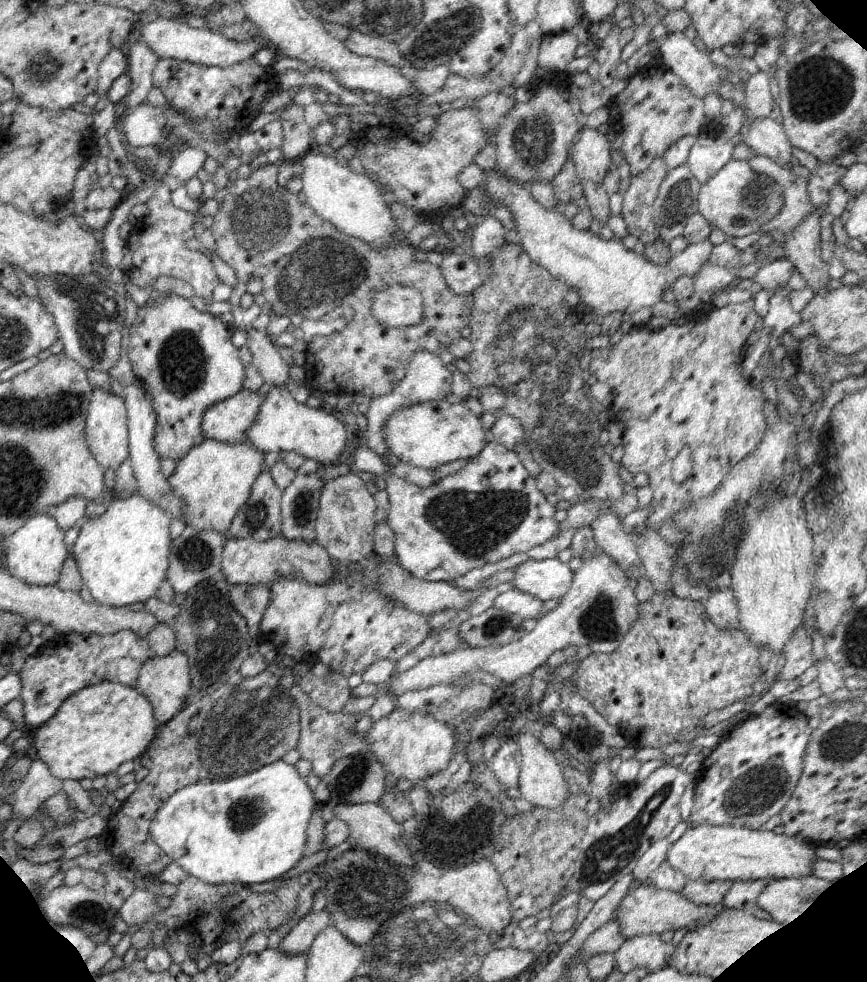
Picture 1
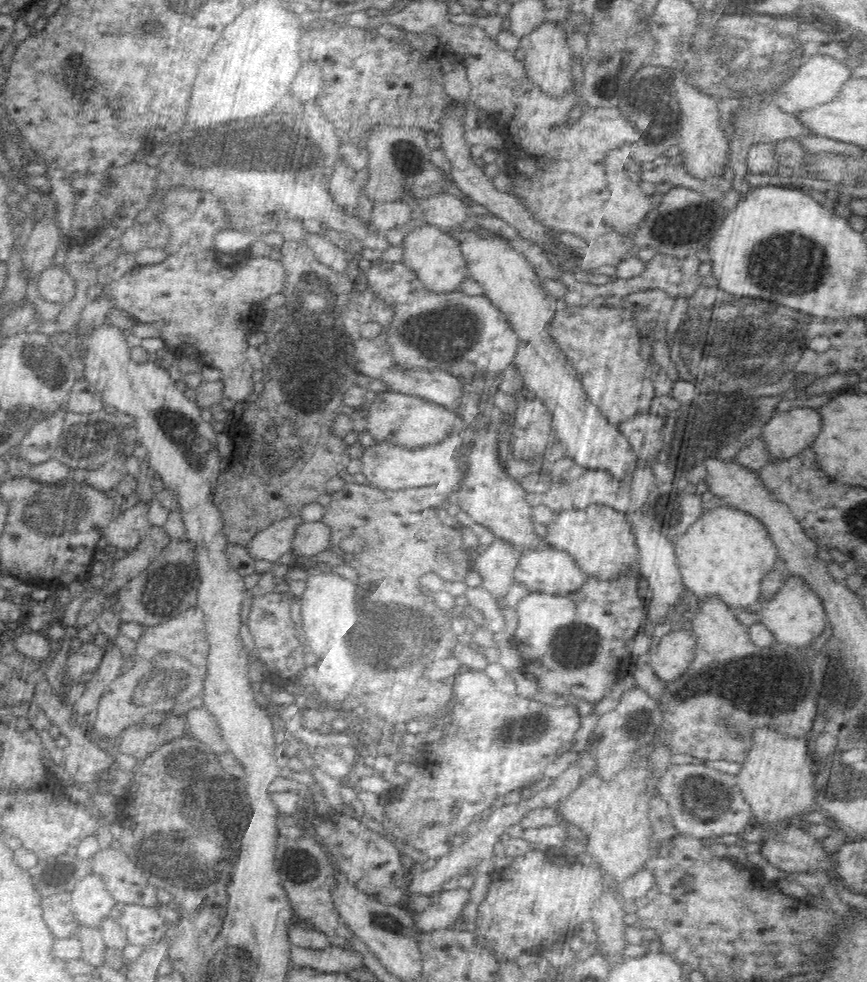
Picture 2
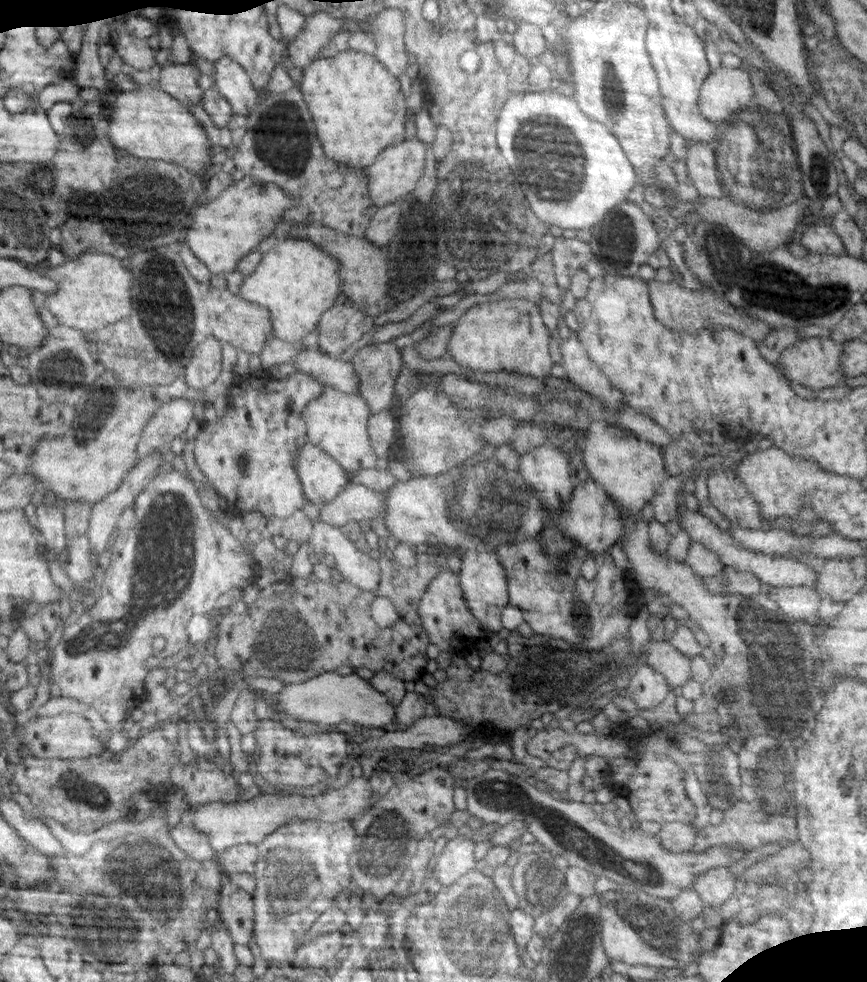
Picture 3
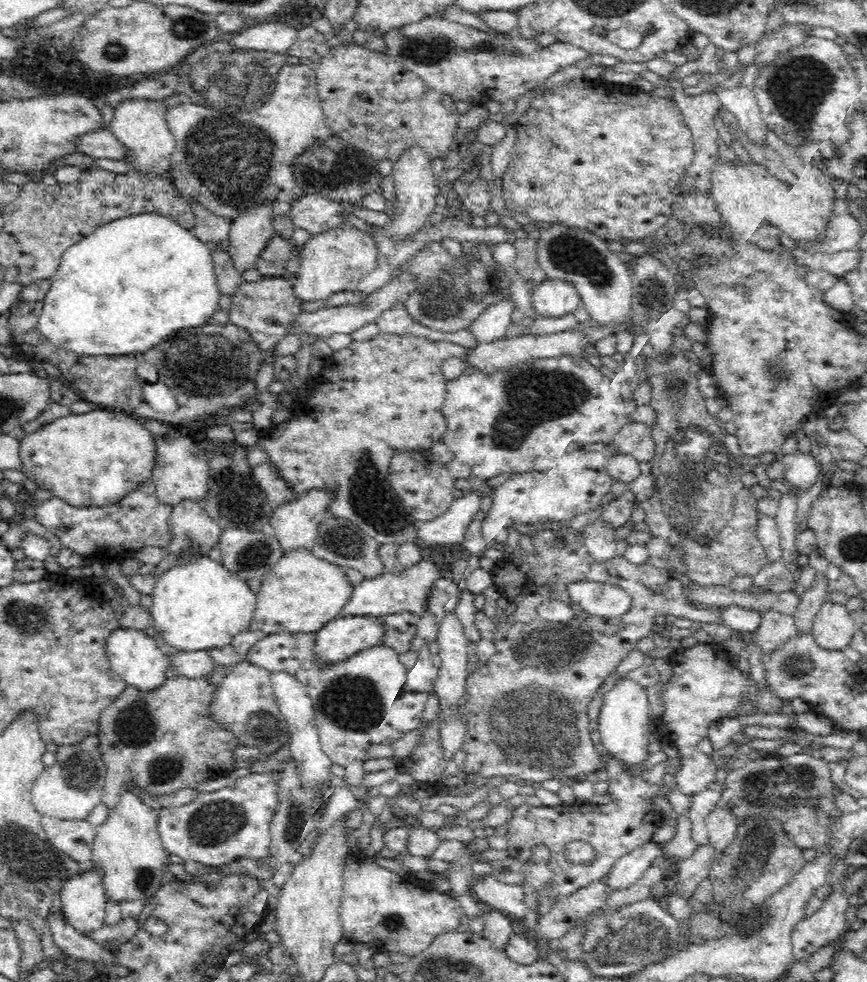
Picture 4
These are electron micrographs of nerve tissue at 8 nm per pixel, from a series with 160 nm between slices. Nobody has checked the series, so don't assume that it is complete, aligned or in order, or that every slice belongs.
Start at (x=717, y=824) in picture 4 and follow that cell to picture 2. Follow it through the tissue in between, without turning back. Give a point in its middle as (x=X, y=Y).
(x=202, y=727)

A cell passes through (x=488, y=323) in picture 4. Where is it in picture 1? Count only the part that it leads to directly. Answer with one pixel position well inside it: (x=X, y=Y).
(x=525, y=605)

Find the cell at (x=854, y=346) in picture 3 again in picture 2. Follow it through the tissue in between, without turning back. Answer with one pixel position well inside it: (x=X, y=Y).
(x=527, y=14)

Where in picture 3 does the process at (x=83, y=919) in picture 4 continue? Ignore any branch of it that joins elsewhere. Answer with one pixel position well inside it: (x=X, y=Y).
(x=15, y=319)

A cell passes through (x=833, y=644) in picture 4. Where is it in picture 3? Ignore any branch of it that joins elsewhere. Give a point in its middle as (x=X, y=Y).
(x=456, y=859)

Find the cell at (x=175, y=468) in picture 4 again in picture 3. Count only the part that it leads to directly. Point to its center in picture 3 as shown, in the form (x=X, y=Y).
(x=397, y=170)

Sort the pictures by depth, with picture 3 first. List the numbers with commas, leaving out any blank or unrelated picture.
3, 2, 1, 4

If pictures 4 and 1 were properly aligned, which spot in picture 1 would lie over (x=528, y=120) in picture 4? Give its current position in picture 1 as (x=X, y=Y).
(x=636, y=742)

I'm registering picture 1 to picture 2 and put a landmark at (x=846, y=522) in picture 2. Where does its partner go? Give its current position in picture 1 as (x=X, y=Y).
(x=62, y=666)

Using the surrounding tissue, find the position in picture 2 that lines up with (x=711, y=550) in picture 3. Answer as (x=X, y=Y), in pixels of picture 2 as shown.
(x=388, y=178)

